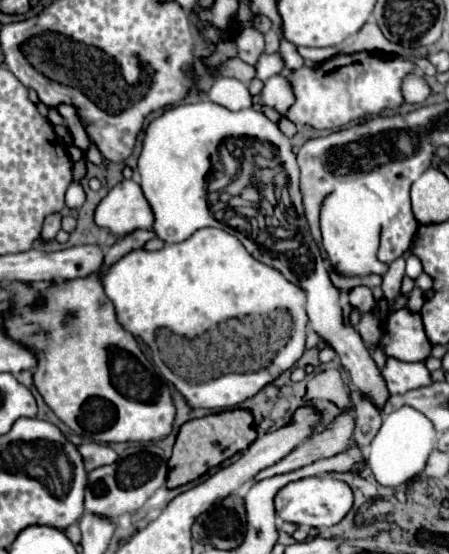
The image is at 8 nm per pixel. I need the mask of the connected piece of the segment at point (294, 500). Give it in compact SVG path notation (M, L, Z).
M312 476L312 478L302 478L286 484L276 494L274 502L276 502L276 514L286 522L306 524L314 528L328 528L338 524L352 508L352 490L348 484L332 476Z

